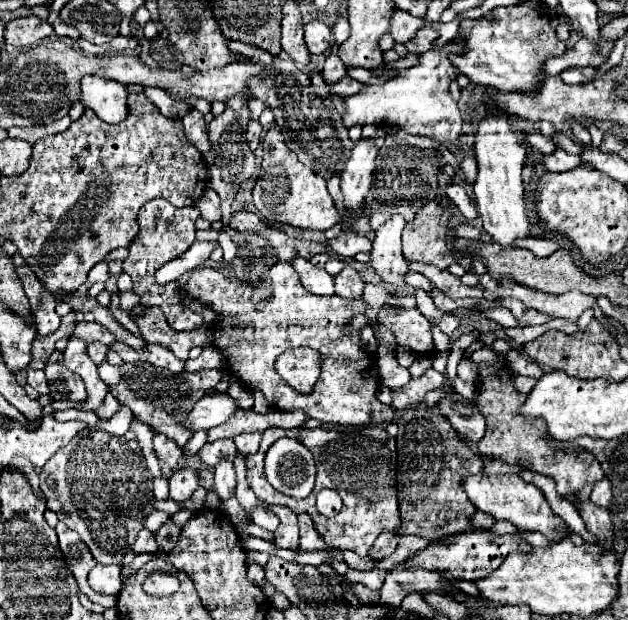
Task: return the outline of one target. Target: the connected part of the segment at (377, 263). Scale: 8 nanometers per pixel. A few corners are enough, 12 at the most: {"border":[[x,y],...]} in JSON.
{"border":[[405,220],[375,230],[371,264],[393,286],[409,272],[401,252]]}

